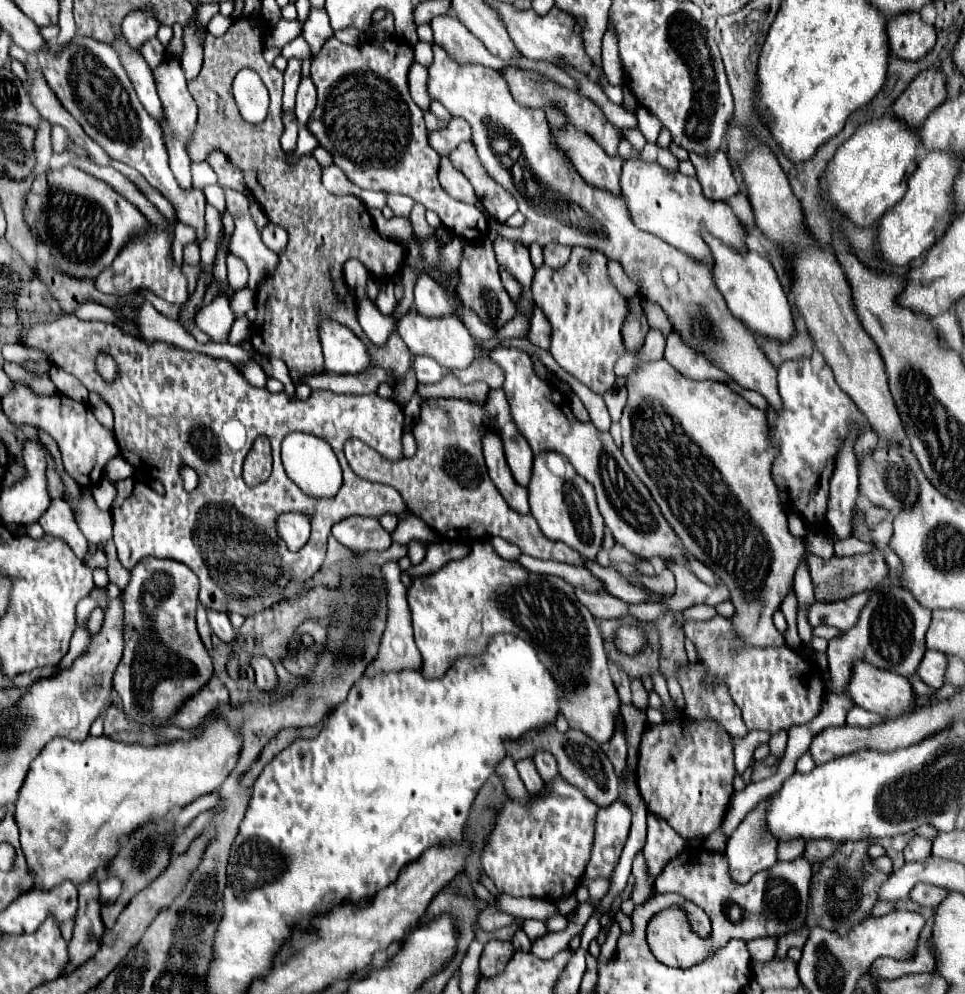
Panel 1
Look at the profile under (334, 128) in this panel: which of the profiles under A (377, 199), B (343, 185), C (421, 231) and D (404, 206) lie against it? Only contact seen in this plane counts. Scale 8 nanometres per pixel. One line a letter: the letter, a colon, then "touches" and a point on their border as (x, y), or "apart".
A: touches (374, 190)
B: touches (345, 175)
C: touches (422, 205)
D: touches (404, 194)

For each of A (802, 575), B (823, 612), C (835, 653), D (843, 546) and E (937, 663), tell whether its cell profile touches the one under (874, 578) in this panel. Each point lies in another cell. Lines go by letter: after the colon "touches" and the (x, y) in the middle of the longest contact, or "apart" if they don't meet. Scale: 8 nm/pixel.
A: touches (811, 579)
B: touches (842, 598)
C: touches (879, 585)
D: touches (854, 554)
E: apart

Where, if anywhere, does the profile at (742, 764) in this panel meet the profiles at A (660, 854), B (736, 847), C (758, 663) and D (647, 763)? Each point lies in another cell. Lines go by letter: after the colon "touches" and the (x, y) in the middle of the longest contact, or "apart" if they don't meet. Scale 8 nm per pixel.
A: apart
B: apart
C: touches (762, 730)
D: touches (733, 756)

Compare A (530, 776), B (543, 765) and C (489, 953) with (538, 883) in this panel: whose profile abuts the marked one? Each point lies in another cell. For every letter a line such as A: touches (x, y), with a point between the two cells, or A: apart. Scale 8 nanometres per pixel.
A: touches (537, 791)
B: touches (552, 779)
C: apart

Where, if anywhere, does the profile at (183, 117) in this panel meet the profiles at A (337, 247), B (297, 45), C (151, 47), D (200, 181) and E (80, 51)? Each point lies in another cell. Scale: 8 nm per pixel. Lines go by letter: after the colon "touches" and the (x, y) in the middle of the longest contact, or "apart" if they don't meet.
A: touches (196, 120)
B: apart
C: touches (160, 64)
D: touches (191, 174)
E: touches (169, 164)

